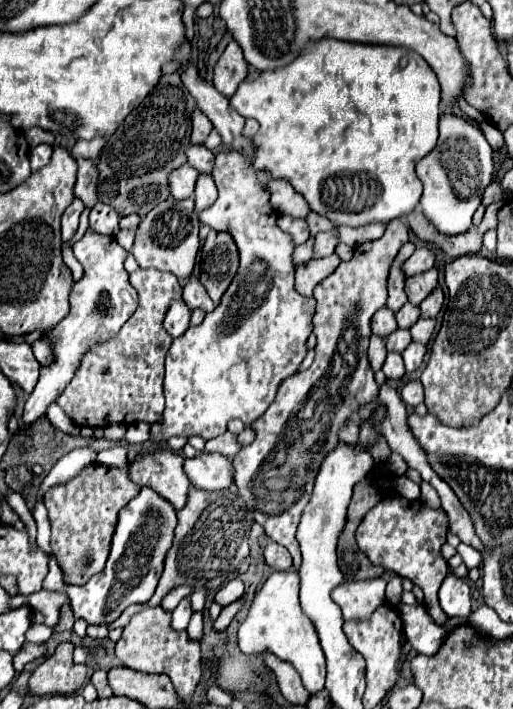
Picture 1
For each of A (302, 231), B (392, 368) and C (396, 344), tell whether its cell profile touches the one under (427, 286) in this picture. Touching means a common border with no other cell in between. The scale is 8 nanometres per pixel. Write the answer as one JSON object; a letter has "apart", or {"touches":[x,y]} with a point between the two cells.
{"A":"apart","B":"apart","C":"apart"}

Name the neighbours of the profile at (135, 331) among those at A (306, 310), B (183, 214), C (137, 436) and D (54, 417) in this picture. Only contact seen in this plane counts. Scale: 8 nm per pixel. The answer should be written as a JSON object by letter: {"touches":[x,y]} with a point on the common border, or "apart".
{"A":{"touches":[163,384]},"B":{"touches":[160,270]},"C":{"touches":[140,421]},"D":{"touches":[68,415]}}

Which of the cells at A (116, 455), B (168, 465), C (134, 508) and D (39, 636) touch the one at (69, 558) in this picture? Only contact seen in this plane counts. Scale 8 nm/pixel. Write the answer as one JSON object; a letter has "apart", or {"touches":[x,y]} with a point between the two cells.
{"A":{"touches":[111,466]},"B":{"touches":[130,477]},"C":{"touches":[108,555]},"D":"apart"}

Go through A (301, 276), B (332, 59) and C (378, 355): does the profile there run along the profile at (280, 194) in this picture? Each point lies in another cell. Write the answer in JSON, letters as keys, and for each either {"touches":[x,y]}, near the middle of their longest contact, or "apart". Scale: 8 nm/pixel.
{"A":"apart","B":{"touches":[290,184]},"C":"apart"}

